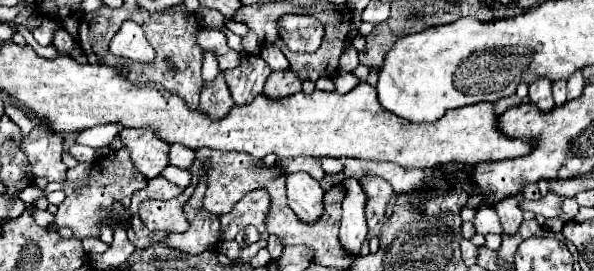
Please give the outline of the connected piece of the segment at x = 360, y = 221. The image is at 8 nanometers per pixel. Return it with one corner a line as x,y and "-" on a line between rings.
346,179
344,183
348,187
348,193
342,201
342,225
340,225
340,239
342,245
346,247
346,251
350,251
352,255
356,255
360,251
360,245
368,233
366,227
366,215
364,215
364,207
366,207
366,193
360,189
356,179

